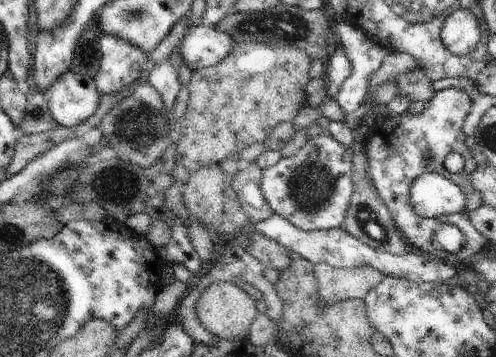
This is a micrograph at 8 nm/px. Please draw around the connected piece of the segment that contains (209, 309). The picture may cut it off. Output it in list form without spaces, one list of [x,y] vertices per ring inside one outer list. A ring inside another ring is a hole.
[[[214,282],[204,290],[196,303],[196,315],[200,323],[213,335],[224,337],[228,341],[246,338],[258,313],[255,300],[250,294],[232,282]]]

